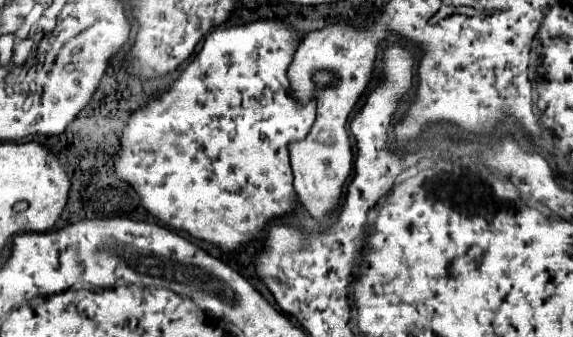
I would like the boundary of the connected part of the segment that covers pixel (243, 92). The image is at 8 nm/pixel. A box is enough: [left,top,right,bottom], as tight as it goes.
[116,21,316,251]

